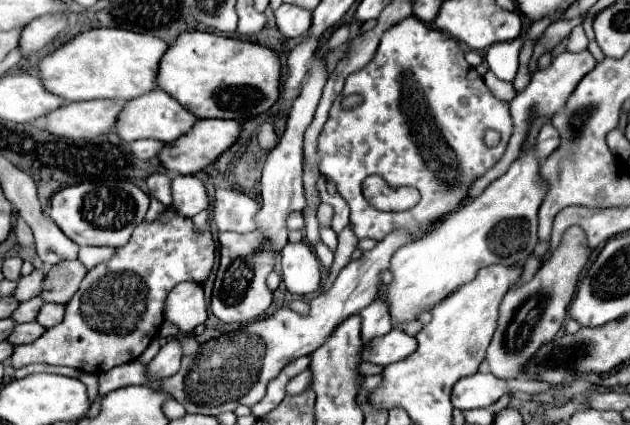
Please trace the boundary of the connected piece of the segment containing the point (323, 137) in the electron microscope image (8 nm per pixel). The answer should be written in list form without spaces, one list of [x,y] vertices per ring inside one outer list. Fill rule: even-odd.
[[[407,17],[385,31],[373,61],[359,73],[347,77],[341,95],[331,107],[331,117],[319,135],[321,173],[337,183],[341,197],[349,203],[355,235],[359,239],[369,237],[381,241],[385,235],[389,235],[389,231],[395,229],[409,229],[411,233],[417,233],[423,225],[457,209],[471,183],[501,159],[509,135],[509,103],[499,101],[491,95],[491,91],[483,83],[483,77],[465,61],[463,47],[455,39],[449,39],[449,35],[427,27],[419,19]],[[349,95],[359,95],[361,103],[353,109],[343,109],[341,103]],[[487,129],[499,131],[497,147],[487,147],[483,143]],[[369,175],[383,177],[389,187],[411,185],[419,189],[421,201],[401,213],[385,213],[373,209],[361,193],[361,183]]]

